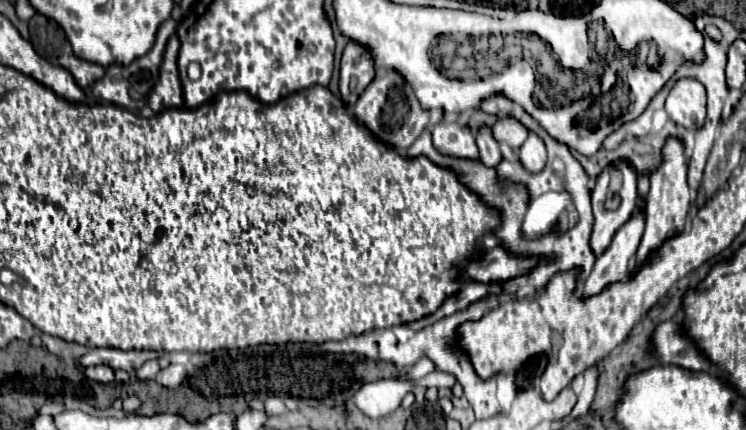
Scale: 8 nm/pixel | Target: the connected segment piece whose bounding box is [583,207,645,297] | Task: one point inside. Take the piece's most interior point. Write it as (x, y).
(612, 266)

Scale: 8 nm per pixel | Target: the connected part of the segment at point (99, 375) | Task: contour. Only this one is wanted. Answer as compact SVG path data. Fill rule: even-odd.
M103 365L87 367L87 369L85 369L85 375L87 375L91 381L97 381L97 383L111 383L111 381L115 379L111 367L103 367Z

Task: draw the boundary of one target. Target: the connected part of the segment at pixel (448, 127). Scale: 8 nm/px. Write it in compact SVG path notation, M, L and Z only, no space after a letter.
M445 119L437 121L433 125L433 145L443 155L471 157L471 159L479 157L471 129L465 123L459 123L459 121L451 121L451 123L445 121Z

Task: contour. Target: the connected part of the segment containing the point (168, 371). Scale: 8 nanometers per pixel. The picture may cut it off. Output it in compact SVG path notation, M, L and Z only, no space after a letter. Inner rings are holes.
M171 363L169 367L157 373L157 383L161 383L163 387L171 387L171 389L179 387L183 379L185 379L185 367L179 363Z

